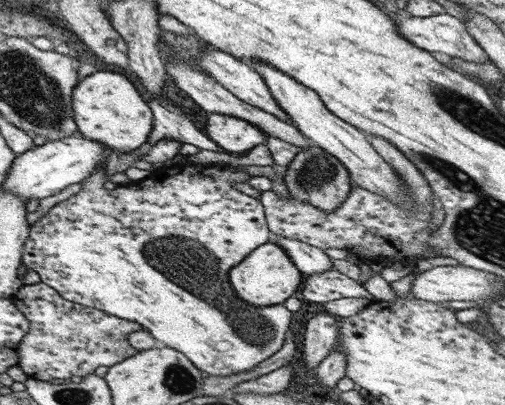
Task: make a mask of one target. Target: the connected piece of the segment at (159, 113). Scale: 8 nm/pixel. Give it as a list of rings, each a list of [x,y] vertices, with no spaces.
[[[150,99],[146,103],[152,111],[153,125],[150,134],[147,135],[147,142],[138,147],[141,151],[138,159],[144,159],[145,152],[155,145],[156,141],[163,139],[173,139],[180,143],[191,144],[199,150],[223,151],[216,143],[201,133],[183,113],[175,115],[173,111],[157,104],[155,100]]]

